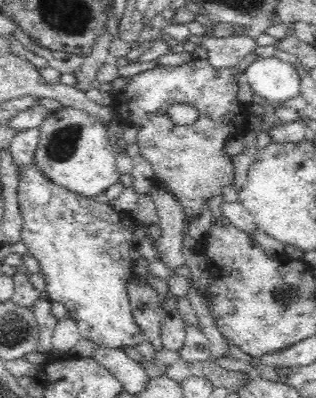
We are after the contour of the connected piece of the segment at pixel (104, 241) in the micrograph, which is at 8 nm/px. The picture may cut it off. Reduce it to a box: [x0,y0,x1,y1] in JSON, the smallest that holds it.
[18,162,145,351]

